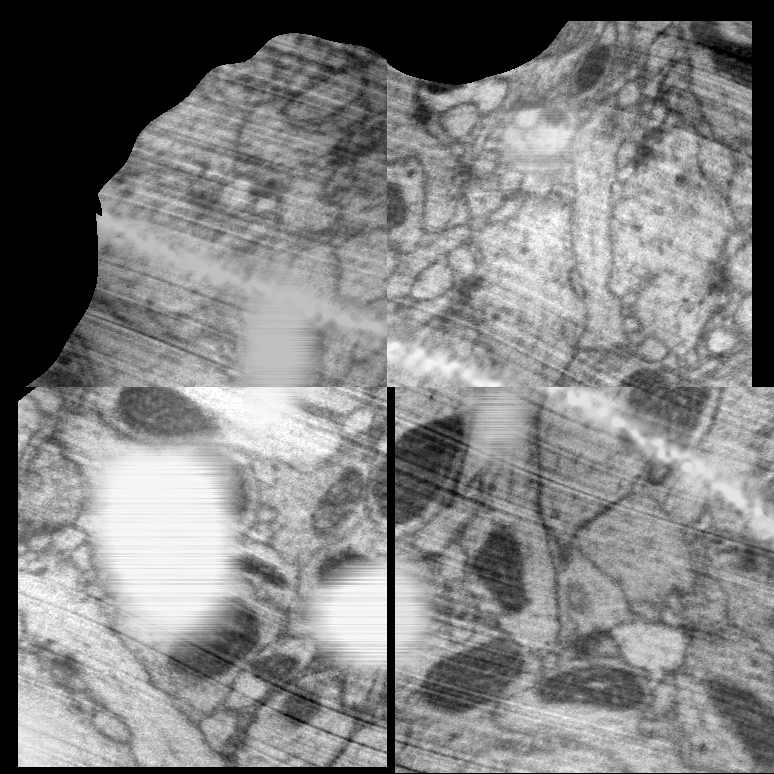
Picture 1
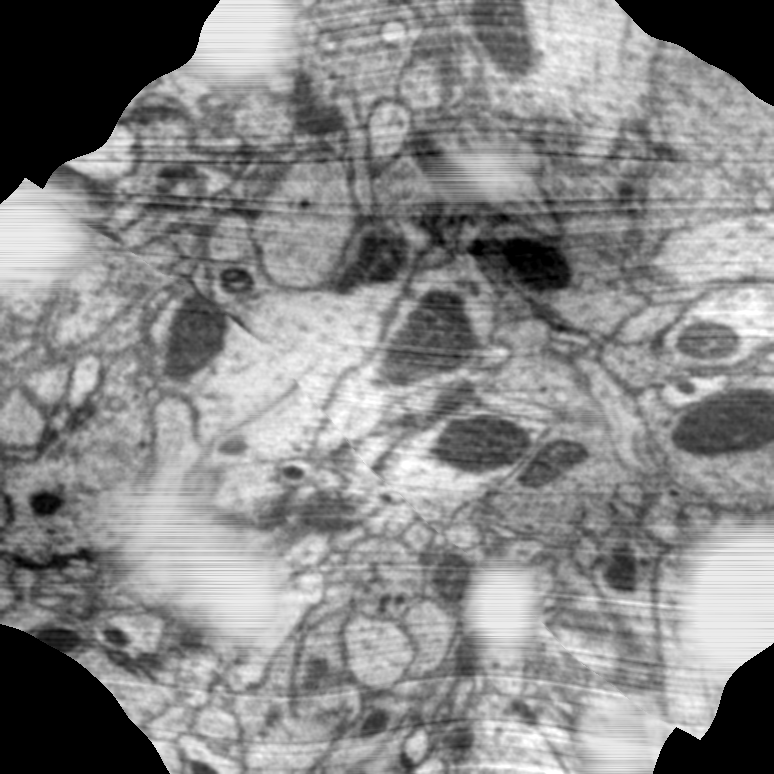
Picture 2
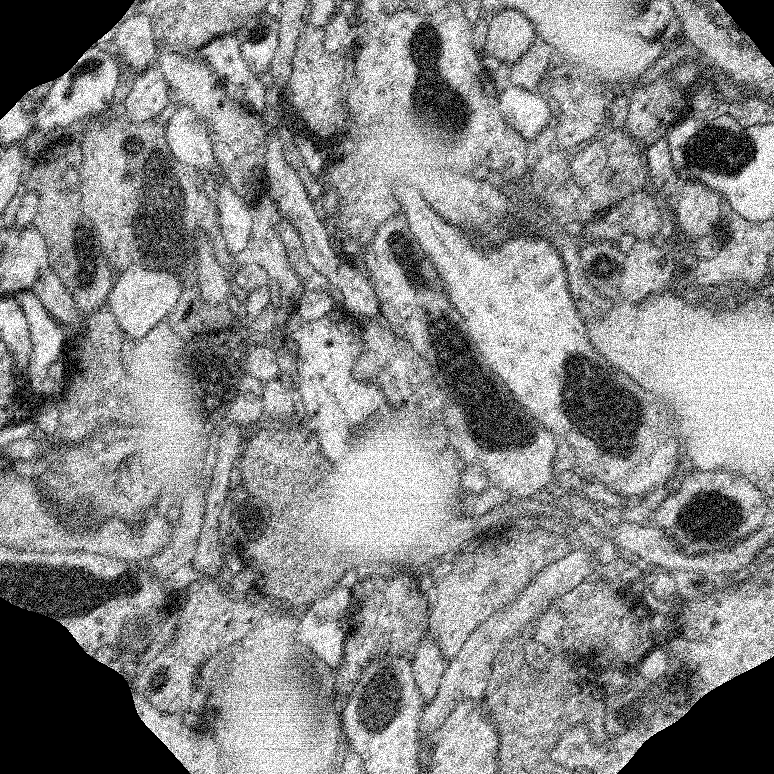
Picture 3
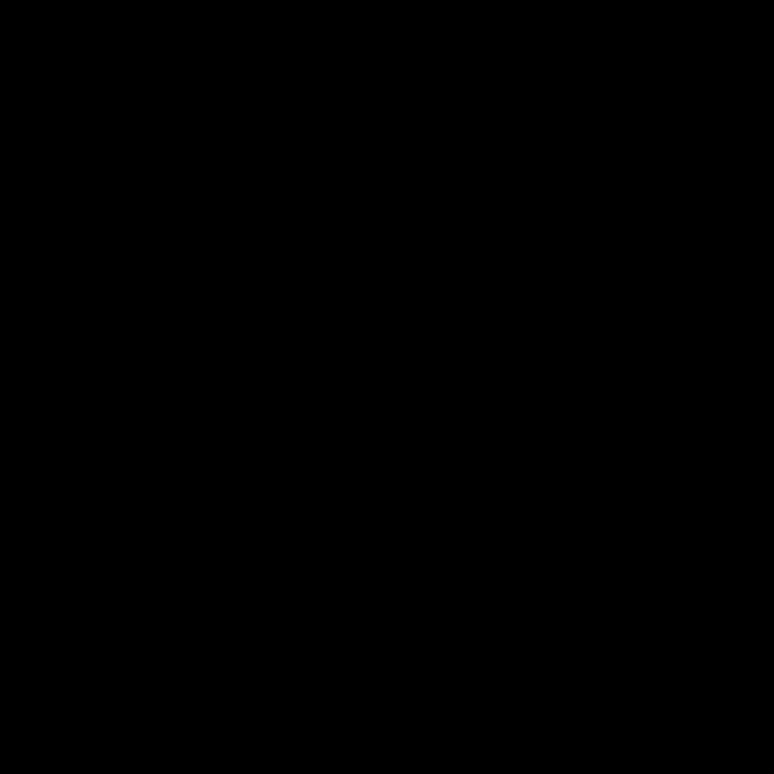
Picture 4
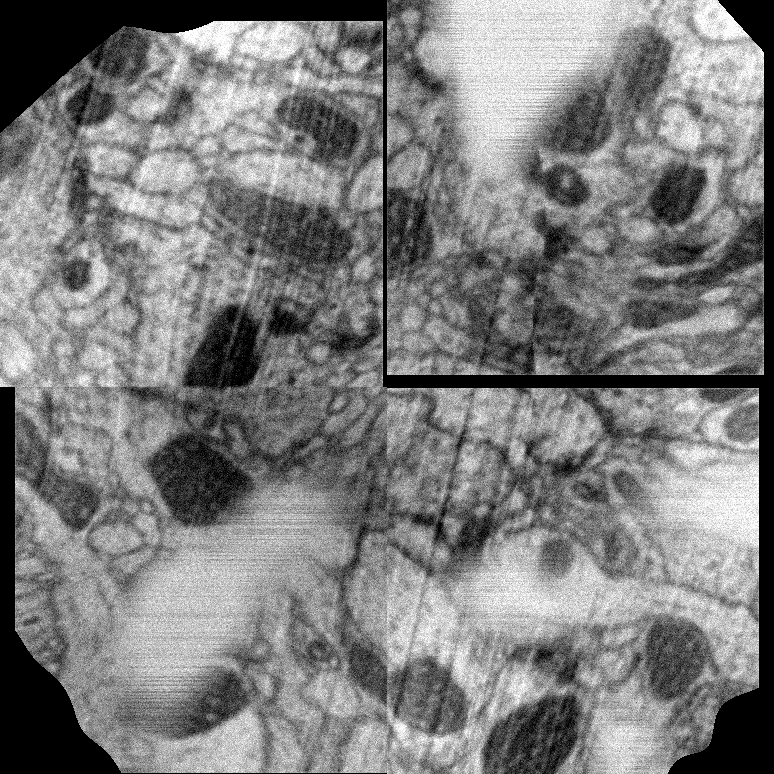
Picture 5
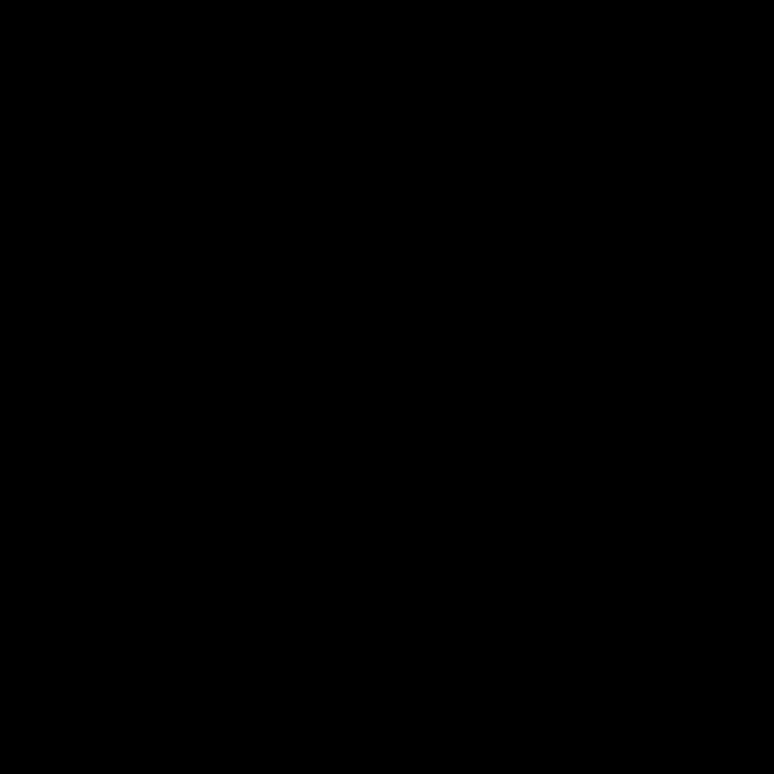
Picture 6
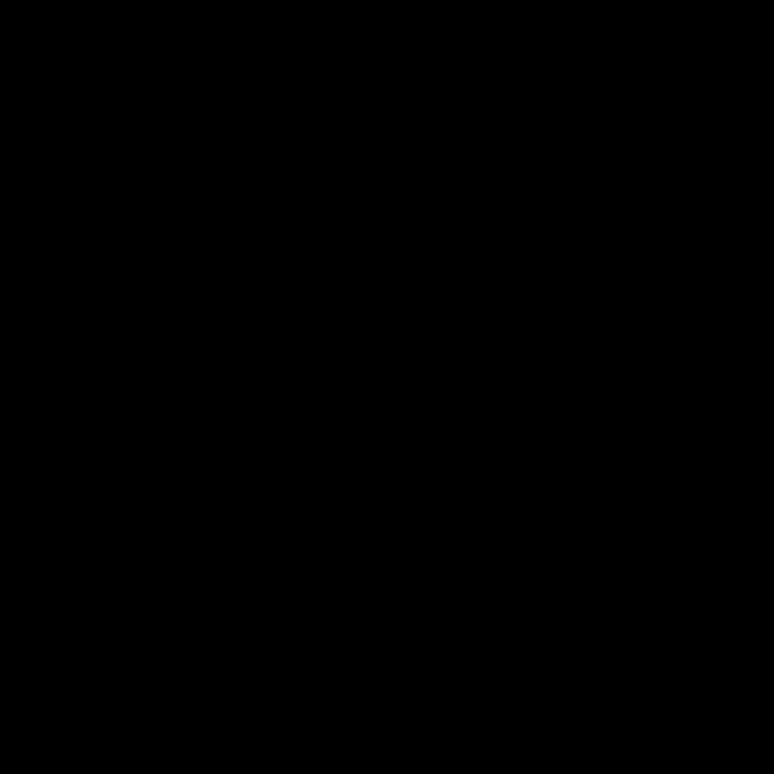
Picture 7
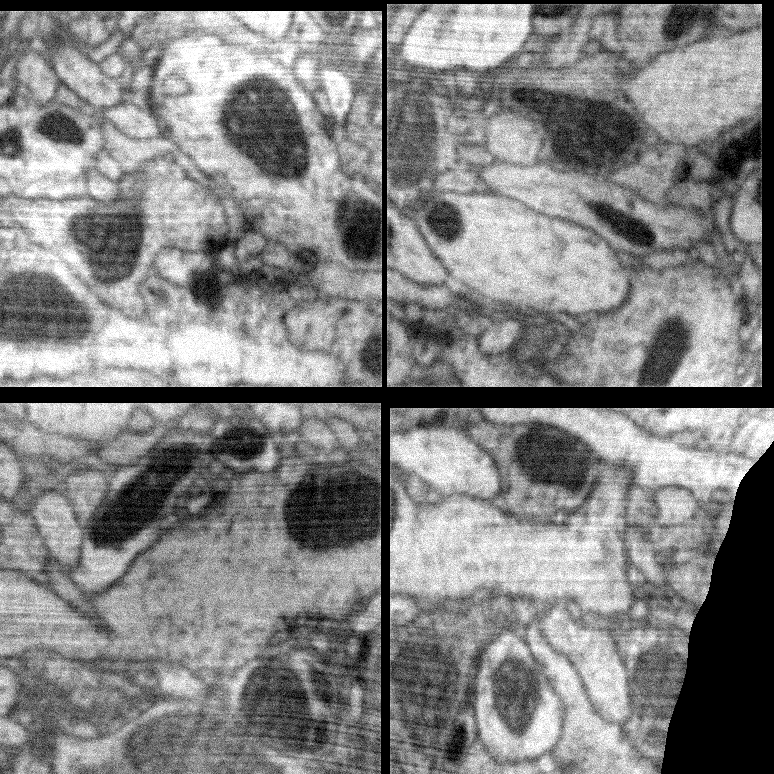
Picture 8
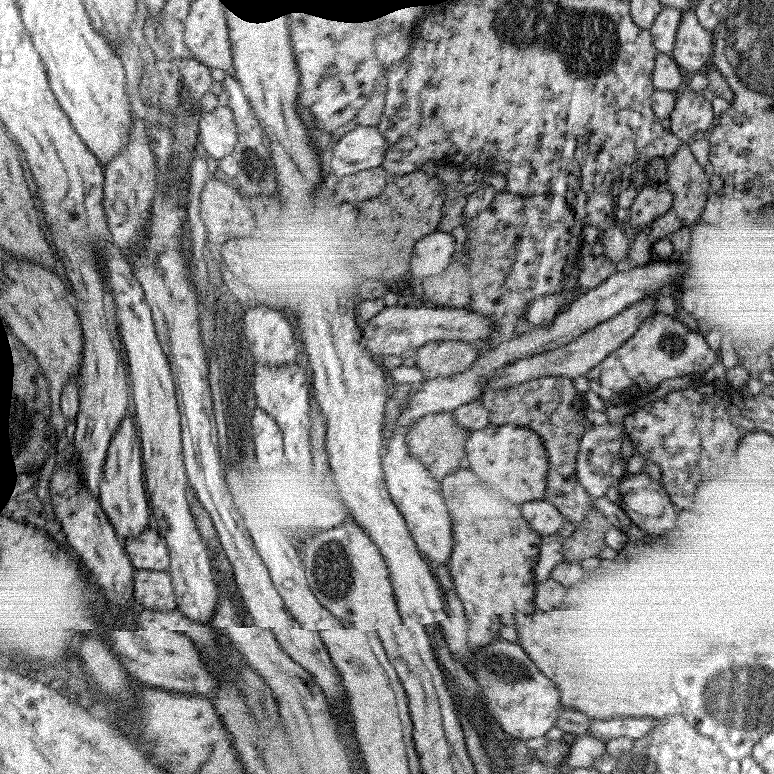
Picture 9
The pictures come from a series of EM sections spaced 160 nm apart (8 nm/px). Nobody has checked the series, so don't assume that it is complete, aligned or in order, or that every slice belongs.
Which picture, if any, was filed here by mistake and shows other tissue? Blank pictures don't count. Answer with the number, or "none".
9

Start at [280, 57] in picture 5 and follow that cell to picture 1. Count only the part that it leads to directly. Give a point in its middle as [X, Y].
[329, 95]

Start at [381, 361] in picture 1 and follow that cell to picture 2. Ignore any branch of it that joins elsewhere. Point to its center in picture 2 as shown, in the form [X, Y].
[461, 535]

